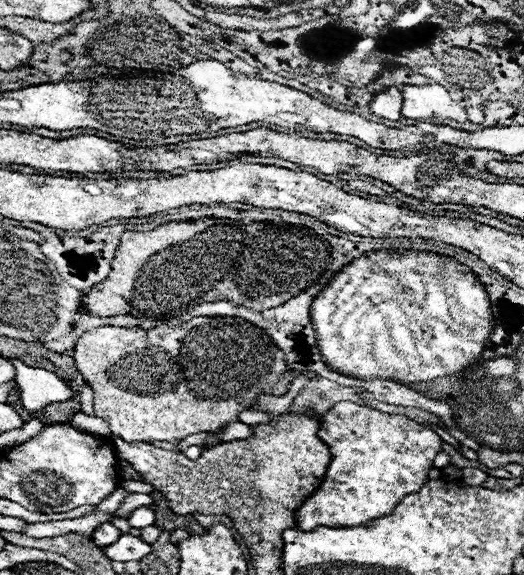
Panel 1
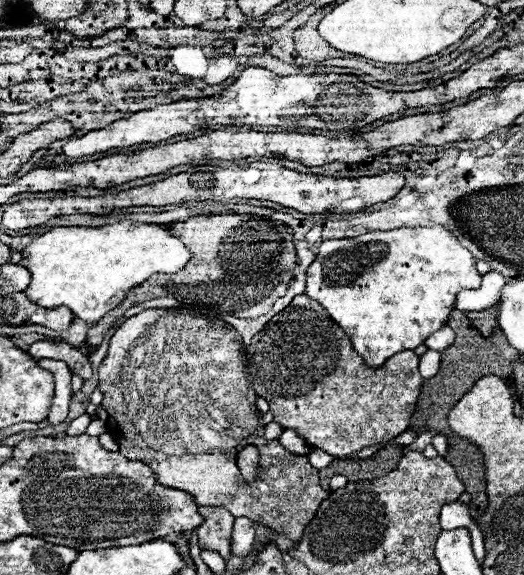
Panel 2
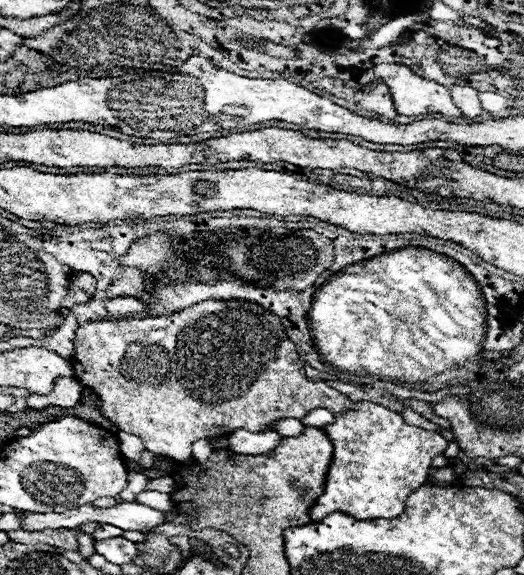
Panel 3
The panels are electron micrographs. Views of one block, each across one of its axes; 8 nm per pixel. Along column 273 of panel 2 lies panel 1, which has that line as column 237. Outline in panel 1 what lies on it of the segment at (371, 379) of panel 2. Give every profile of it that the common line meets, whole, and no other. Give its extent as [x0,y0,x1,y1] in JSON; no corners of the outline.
[74,318,290,442]

